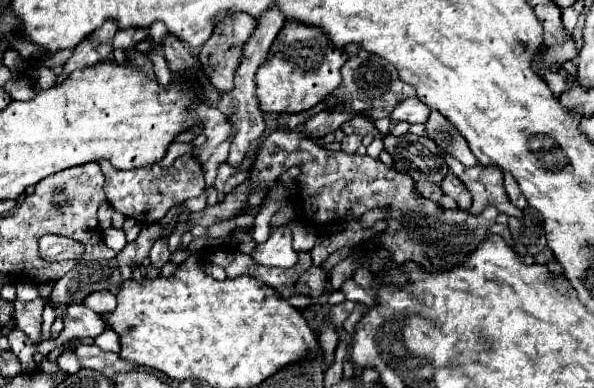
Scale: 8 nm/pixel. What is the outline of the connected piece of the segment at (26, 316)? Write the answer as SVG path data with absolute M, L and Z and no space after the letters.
M36 298L30 304L26 304L26 310L18 310L18 328L28 334L32 344L42 342L42 310L44 310L44 300Z

